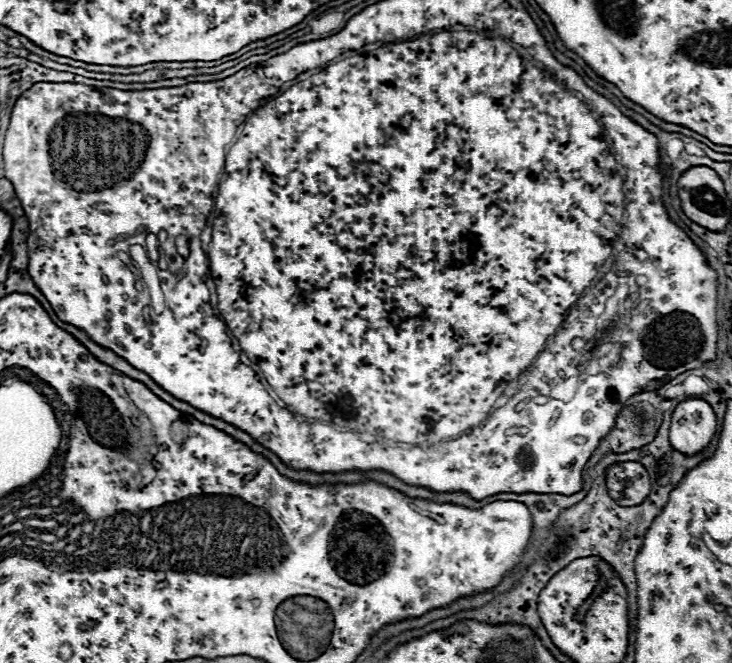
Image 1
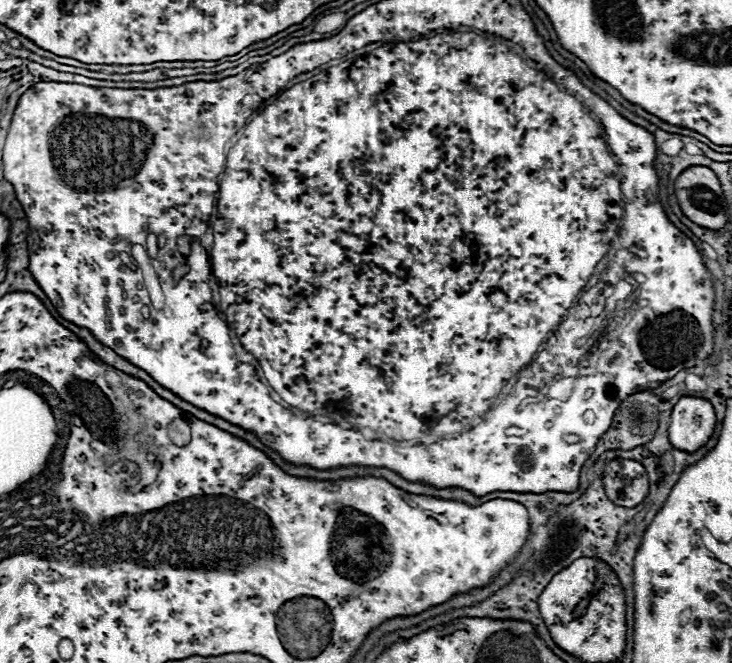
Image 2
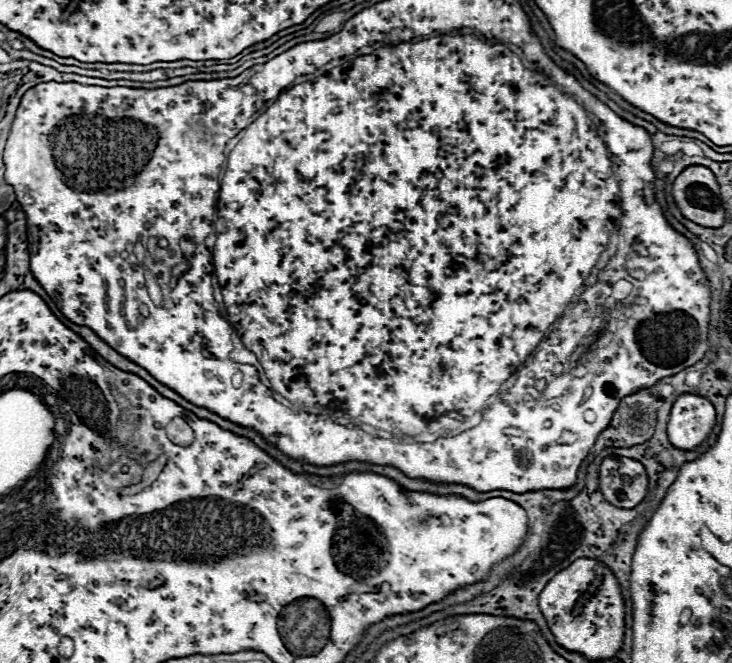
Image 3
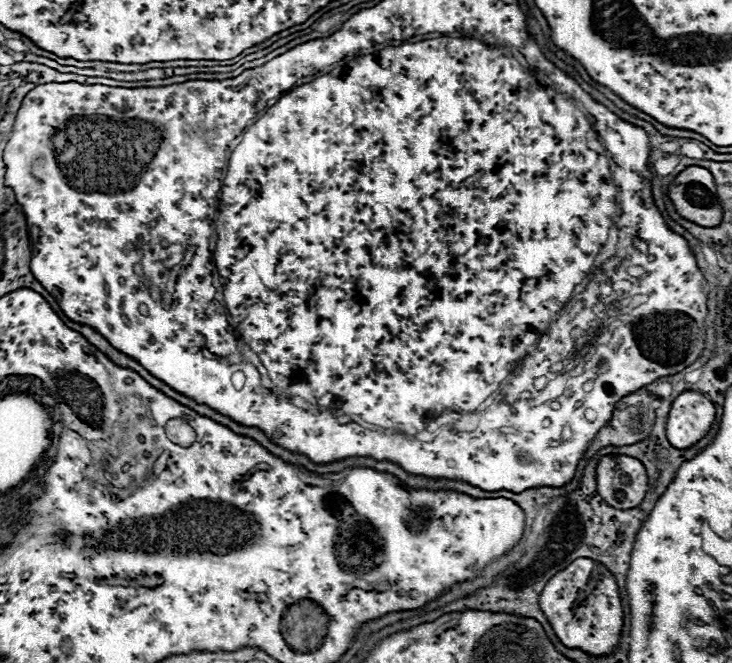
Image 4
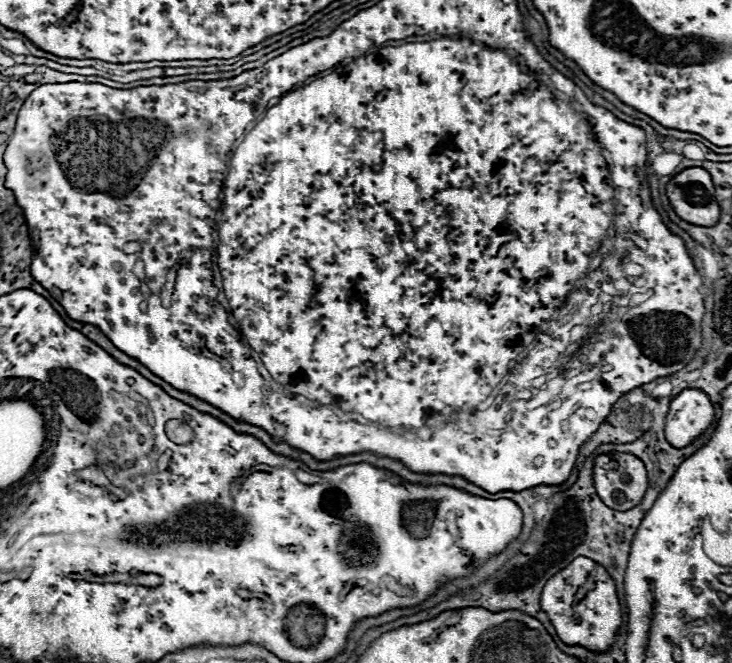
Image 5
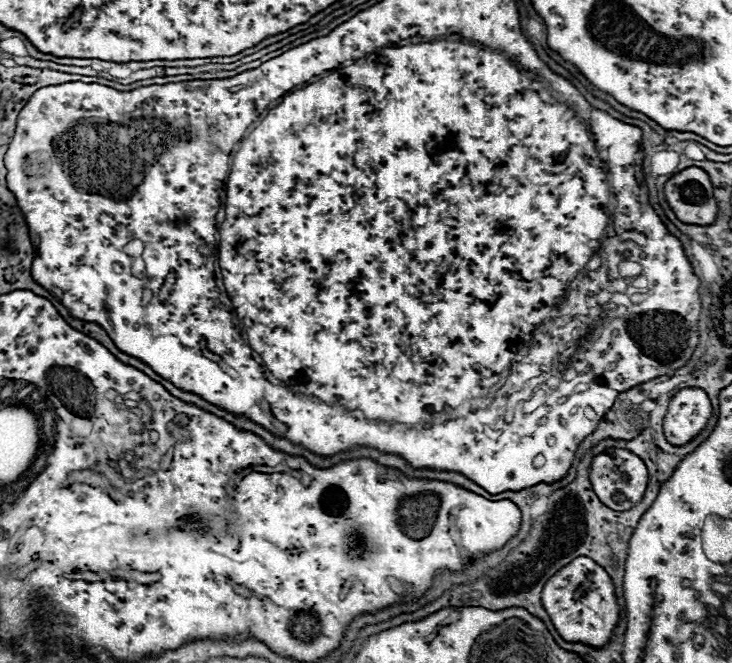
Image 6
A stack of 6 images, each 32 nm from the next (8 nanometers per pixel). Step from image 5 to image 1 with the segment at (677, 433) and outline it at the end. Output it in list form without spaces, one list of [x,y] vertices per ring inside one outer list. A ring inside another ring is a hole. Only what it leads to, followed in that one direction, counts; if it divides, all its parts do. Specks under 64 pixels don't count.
[[[686,398],[672,414],[670,442],[688,456],[704,450],[716,432],[716,416],[706,400]]]

